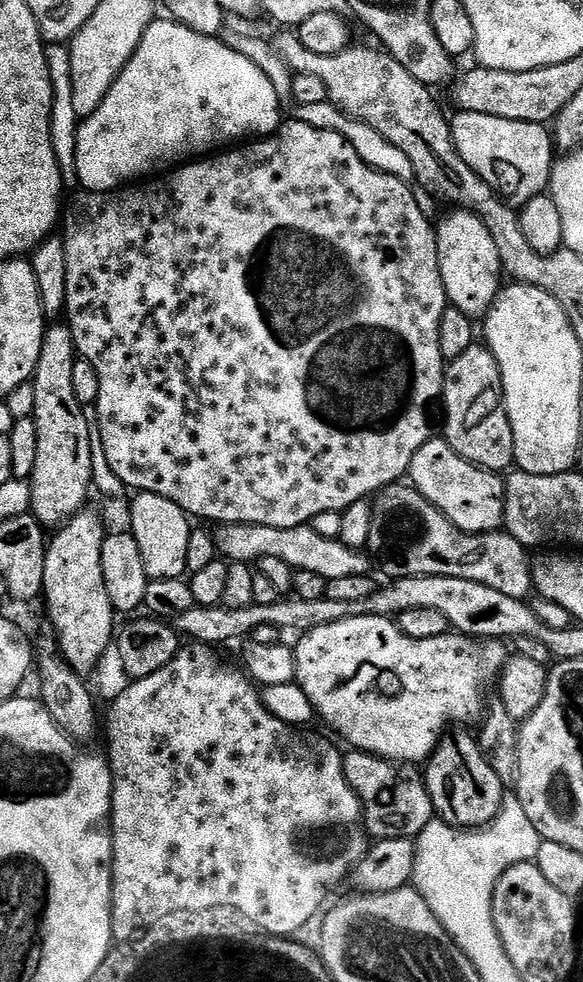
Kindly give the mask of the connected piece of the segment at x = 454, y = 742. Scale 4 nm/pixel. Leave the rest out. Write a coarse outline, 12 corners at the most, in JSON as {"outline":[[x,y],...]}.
{"outline":[[468,730],[440,737],[424,768],[435,815],[491,825],[506,784]]}

